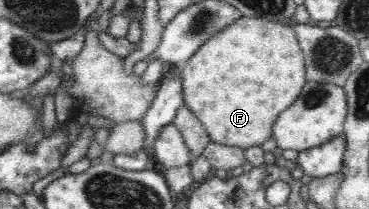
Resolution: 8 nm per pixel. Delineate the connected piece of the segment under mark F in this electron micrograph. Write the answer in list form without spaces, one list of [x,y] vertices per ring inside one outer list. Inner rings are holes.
[[[243,16],[203,42],[197,52],[181,65],[180,77],[184,105],[197,116],[210,139],[217,144],[244,149],[261,146],[272,137],[275,119],[297,100],[308,81],[304,54],[292,26]]]

